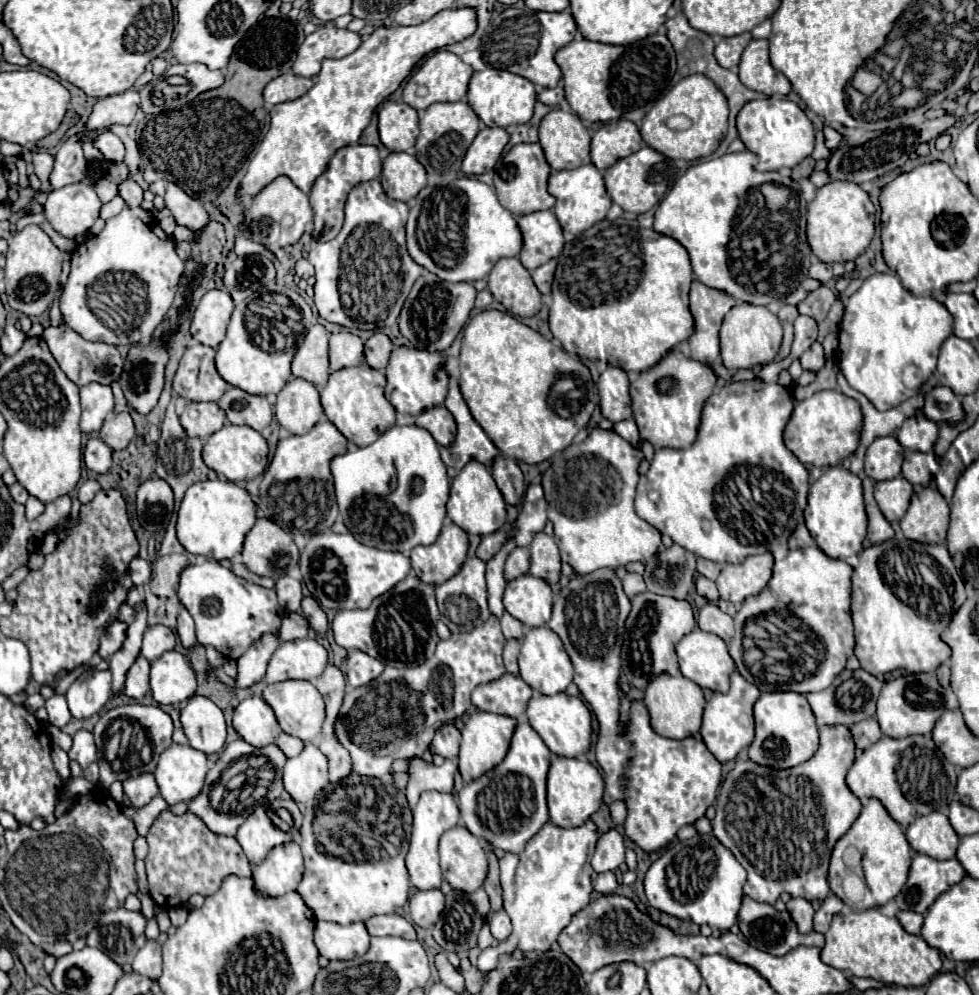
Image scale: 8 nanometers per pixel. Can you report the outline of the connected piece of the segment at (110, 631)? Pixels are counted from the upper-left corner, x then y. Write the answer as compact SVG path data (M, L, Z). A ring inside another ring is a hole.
M115 621L111 627L107 627L107 631L103 633L103 639L101 639L99 657L105 659L105 657L111 657L115 651L119 651L125 641L125 631L127 631L127 623L123 623L123 621Z

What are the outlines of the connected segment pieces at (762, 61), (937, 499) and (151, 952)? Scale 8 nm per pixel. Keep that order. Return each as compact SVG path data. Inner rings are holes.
M753 39L743 51L739 63L739 79L745 87L765 95L787 95L791 91L789 79L775 71L769 63L769 49L765 39Z
M921 487L913 493L911 505L901 519L907 539L919 543L945 543L949 527L949 505L937 489Z
M147 941L145 947L133 959L133 971L159 979L161 975L161 945L157 941Z

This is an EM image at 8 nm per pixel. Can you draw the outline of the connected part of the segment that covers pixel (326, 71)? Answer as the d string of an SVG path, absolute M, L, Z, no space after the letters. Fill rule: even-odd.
M445 9L413 27L379 27L355 53L343 59L325 59L317 83L303 97L279 103L271 109L271 127L251 159L245 177L239 181L235 197L239 201L253 199L279 175L289 177L303 193L309 193L335 151L359 141L377 105L401 85L423 55L463 41L473 33L475 11Z

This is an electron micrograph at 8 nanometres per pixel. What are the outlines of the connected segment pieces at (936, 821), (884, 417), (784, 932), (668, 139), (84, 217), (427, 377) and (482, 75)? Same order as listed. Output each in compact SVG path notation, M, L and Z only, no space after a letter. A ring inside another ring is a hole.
M939 811L915 819L905 835L917 853L933 859L953 859L959 847L959 835L953 831L949 819Z
M843 373L837 375L837 383L841 393L845 393L847 397L853 397L859 401L861 411L863 411L863 431L861 431L861 443L857 447L857 451L851 455L851 469L853 473L861 473L863 471L863 455L865 449L877 439L877 437L885 437L885 435L895 435L899 431L899 427L903 425L903 421L911 415L915 415L917 409L923 407L923 393L917 393L915 397L903 401L903 405L897 405L889 411L877 411L873 407L873 403L859 391L855 391L843 377Z
M743 897L743 905L741 905L741 911L739 911L739 929L745 935L749 945L753 945L755 949L761 949L765 953L777 955L777 957L789 953L791 949L795 949L799 945L815 945L815 947L825 945L825 937L817 931L799 933L795 921L791 919L791 915L787 911L781 913L773 905L769 909L767 903L759 903L759 901L753 901L753 899L747 899L747 897Z
M695 73L695 75L683 77L665 97L655 101L645 115L645 121L639 130L641 137L647 141L647 145L655 147L655 151L659 151L671 159L693 161L693 159L709 157L719 147L719 143L723 141L723 137L727 133L727 119L729 119L727 97L721 93L721 89L709 77ZM675 114L685 114L686 116L671 118L667 122L667 127L665 119L669 119L671 115Z
M71 183L53 189L43 207L51 227L63 237L75 239L87 233L99 217L101 199L89 183Z
M411 345L393 349L389 365L385 369L385 375L387 375L385 397L395 407L397 413L407 413L407 415L417 417L431 407L443 405L447 397L447 381L449 381L449 375L443 363L445 363L445 357L441 353L419 351Z
M485 69L475 71L469 81L469 105L477 113L477 117L489 127L507 127L507 125L523 125L533 117L533 107L537 103L535 87L529 79L519 77L515 73L503 69Z

